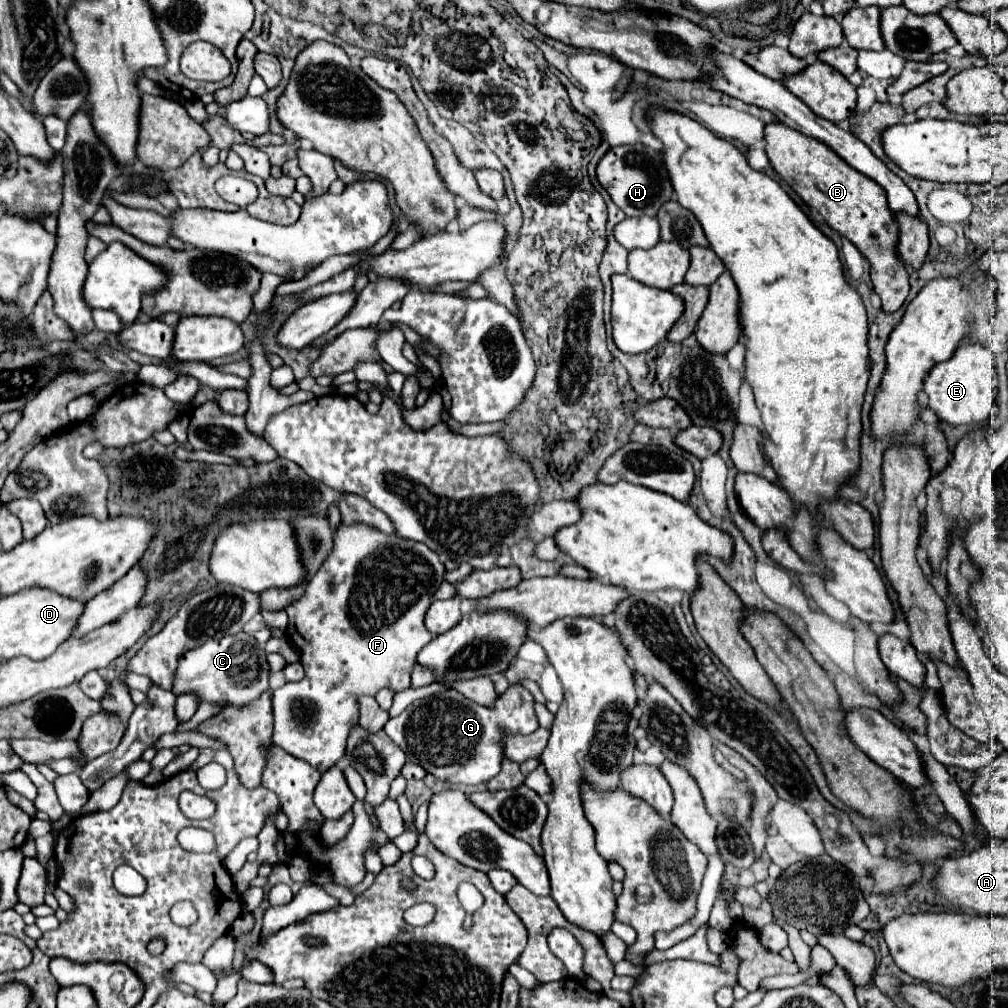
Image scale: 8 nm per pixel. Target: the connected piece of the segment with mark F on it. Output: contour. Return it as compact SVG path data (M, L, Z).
M341 524L333 542L335 548L311 578L303 596L285 608L289 616L287 638L301 648L305 678L287 682L273 692L273 744L309 762L319 772L329 770L343 758L349 724L357 720L357 696L375 696L381 688L399 692L411 686L415 658L419 650L433 640L433 634L423 624L423 616L445 574L439 556L425 544L401 536L381 536L381 532L365 528L365 524Z

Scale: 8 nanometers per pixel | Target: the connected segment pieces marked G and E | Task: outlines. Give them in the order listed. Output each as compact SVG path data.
M523 686L507 688L507 692L497 698L493 708L473 704L471 700L461 696L457 690L445 690L443 694L435 694L435 696L413 702L409 708L405 708L403 714L399 714L397 718L391 718L385 724L385 732L405 752L409 762L423 766L437 780L475 786L475 784L491 780L500 772L501 762L505 756L502 744L499 742L504 734L531 734L539 728L537 716L533 712L533 702L535 702L533 696Z
M971 340L963 342L949 360L937 362L929 370L929 374L925 376L925 380L923 380L923 392L929 396L929 408L941 420L945 420L945 422L949 422L953 426L959 426L959 424L981 424L981 422L989 420L997 412L997 406L995 406L995 398L997 398L995 364L996 358L991 348L987 348L985 344L979 344L979 342L971 342Z

